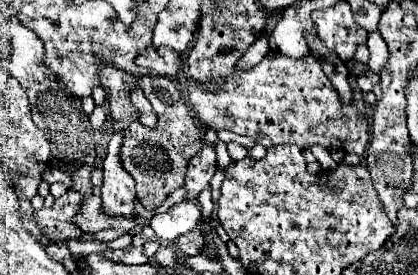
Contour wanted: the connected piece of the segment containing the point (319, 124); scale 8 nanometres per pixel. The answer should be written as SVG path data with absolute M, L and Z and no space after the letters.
M270 50L260 64L240 72L232 70L216 90L200 92L200 82L192 82L188 102L196 118L212 130L230 130L240 136L250 136L264 148L280 144L296 144L306 150L314 144L336 150L352 152L362 157L370 140L370 121L356 110L356 104L344 104L322 70L322 60L310 54L308 58L288 58Z

